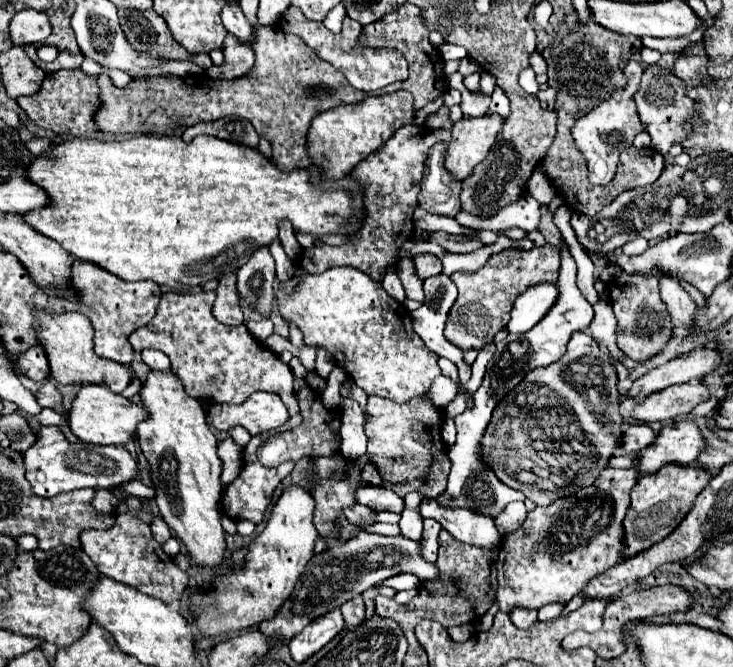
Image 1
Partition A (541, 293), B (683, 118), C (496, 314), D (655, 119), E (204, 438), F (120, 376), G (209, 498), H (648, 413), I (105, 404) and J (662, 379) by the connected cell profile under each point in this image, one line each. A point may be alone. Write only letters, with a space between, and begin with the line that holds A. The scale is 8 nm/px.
A
B D
C
E G
F
H
I
J

